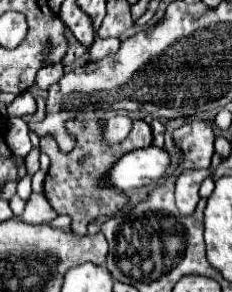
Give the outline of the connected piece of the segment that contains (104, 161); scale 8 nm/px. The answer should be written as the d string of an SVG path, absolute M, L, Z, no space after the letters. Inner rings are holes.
M74 120L66 124L68 132L78 138L78 146L70 154L62 154L52 138L40 140L40 150L50 156L50 170L44 182L44 194L58 214L68 214L72 218L72 232L86 234L86 226L100 216L114 216L128 198L114 188L104 188L102 176L110 166L126 152L144 148L152 144L152 128L144 120L132 120L130 134L118 144L106 144L104 140L104 120Z

